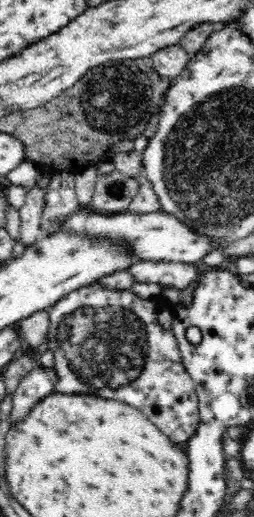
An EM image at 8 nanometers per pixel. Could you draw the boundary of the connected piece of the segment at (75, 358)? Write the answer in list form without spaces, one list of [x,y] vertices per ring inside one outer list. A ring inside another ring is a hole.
[[[99,282],[79,288],[75,294],[64,296],[63,300],[60,300],[52,308],[48,309],[49,331],[46,336],[46,342],[48,350],[52,351],[54,360],[53,369],[56,373],[54,392],[60,392],[60,394],[94,394],[94,396],[102,396],[102,398],[120,400],[120,402],[141,410],[148,417],[148,420],[151,420],[166,436],[170,437],[172,442],[185,445],[187,440],[190,440],[196,434],[201,418],[199,417],[198,395],[196,394],[195,384],[183,365],[183,358],[173,333],[174,317],[175,311],[173,306],[164,305],[157,299],[140,299],[140,296],[130,289],[106,288]]]

